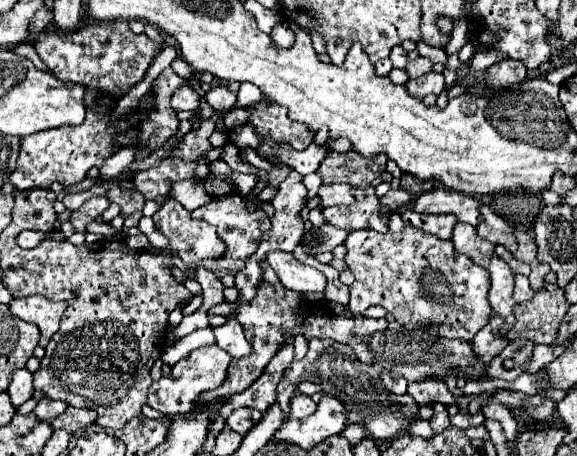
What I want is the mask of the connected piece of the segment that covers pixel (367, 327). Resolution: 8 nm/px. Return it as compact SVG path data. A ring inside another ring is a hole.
M263 281L259 285L259 291L251 299L251 303L243 303L237 309L237 321L243 325L245 337L251 341L251 345L255 345L255 351L249 357L233 359L229 369L227 369L227 379L223 381L223 385L199 395L199 399L195 401L195 407L213 407L221 399L229 399L231 395L245 391L263 373L269 359L281 347L283 333L291 333L291 335L303 333L307 339L313 339L313 337L333 339L333 341L349 345L363 363L373 363L373 357L371 357L369 347L367 347L367 335L371 335L379 329L387 329L387 319L385 317L383 319L373 319L373 317L361 317L359 315L359 317L345 319L345 317L339 317L339 315L333 315L331 311L327 311L325 303L301 303L297 293L285 289L281 283L271 285L267 281Z

